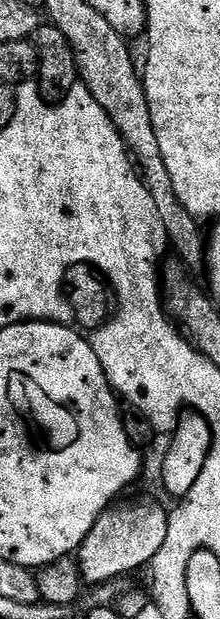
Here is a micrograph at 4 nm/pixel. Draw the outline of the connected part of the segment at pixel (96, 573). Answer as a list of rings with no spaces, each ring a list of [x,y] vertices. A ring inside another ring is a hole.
[[[126,502],[123,506],[111,506],[96,520],[92,532],[88,532],[81,548],[76,551],[83,583],[95,588],[113,583],[113,578],[122,578],[141,566],[149,567],[156,552],[164,545],[168,522],[167,507],[158,502]]]

